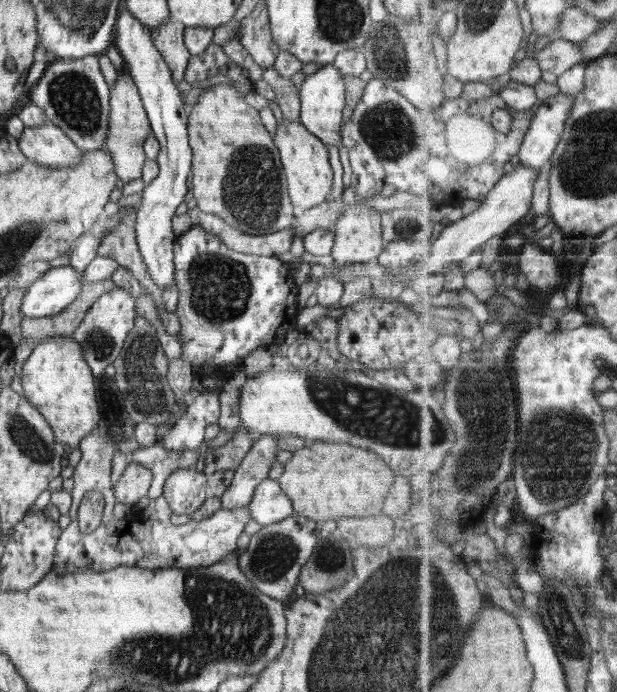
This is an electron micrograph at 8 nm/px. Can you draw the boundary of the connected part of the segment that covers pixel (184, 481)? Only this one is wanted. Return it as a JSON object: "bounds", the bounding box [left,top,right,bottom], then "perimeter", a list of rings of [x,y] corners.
{"bounds":[162,465,209,514],"perimeter":[[[196,465],[184,469],[176,469],[165,481],[162,495],[166,498],[174,514],[196,512],[204,504],[209,493],[207,476],[197,472]]]}

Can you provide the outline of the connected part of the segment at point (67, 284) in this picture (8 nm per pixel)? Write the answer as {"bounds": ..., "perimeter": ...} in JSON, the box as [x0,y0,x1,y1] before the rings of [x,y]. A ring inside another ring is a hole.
{"bounds":[20,265,83,318],"perimeter":[[[72,265],[50,267],[28,287],[20,312],[26,318],[58,314],[76,299],[83,283],[83,277]]]}

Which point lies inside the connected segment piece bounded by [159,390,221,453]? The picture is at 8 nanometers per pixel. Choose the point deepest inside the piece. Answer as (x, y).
(188, 433)

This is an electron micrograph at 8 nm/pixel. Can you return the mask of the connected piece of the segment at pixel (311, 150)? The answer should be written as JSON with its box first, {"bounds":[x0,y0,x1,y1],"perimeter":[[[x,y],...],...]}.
{"bounds":[273,117,333,213],"perimeter":[[[284,117],[277,122],[273,140],[285,170],[288,195],[296,213],[308,210],[328,198],[332,190],[333,172],[330,167],[328,148],[314,136],[300,121]]]}

